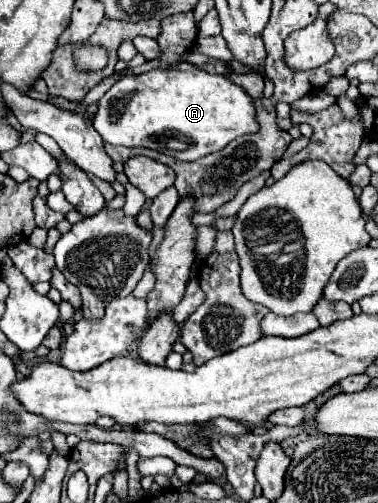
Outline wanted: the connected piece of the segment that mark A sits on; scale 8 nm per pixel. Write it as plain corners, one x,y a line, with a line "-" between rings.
157,68
115,82
99,100
93,128
107,144
145,146
187,162
223,150
231,140
259,130
259,124
253,98
227,76

